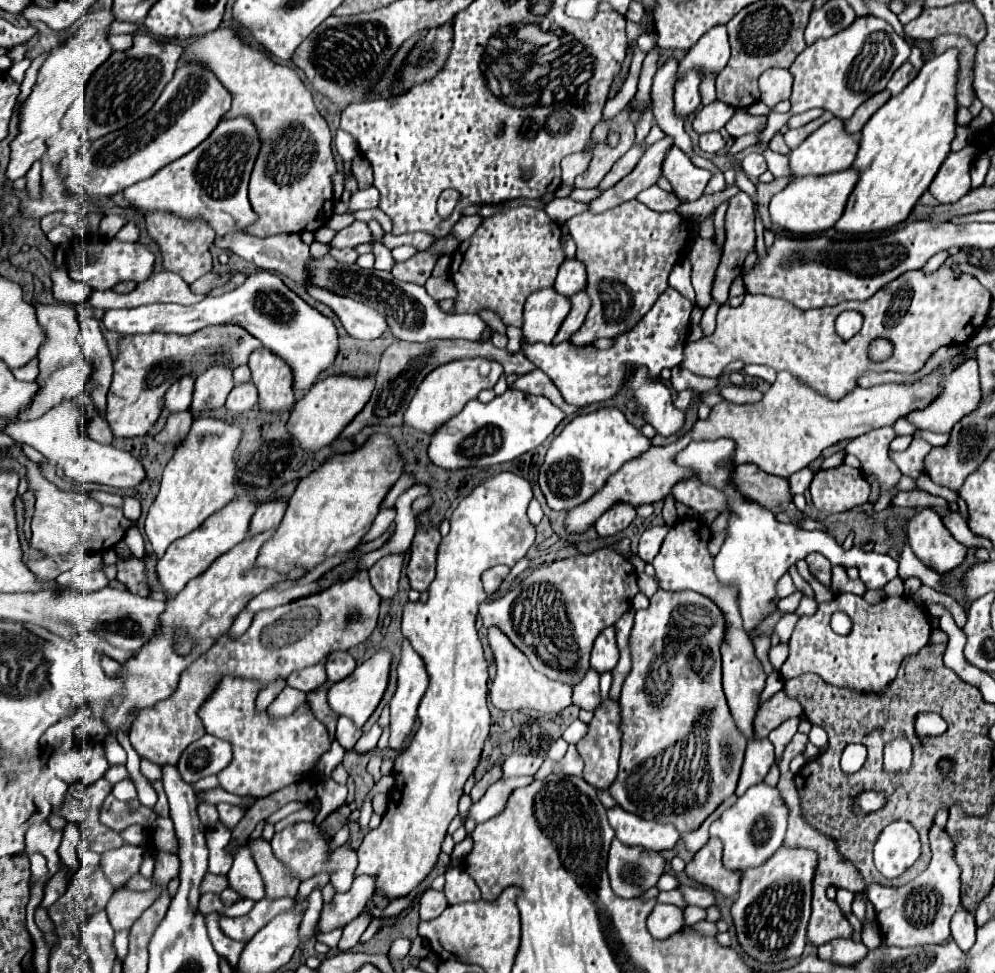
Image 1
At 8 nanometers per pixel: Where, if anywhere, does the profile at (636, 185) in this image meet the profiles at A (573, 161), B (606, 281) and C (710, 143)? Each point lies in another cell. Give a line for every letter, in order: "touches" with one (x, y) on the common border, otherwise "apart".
A: apart
B: touches (610, 208)
C: apart

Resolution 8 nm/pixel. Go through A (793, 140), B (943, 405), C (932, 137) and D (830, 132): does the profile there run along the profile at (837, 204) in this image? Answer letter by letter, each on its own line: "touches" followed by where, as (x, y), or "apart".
A: apart
B: apart
C: touches (849, 194)
D: touches (821, 175)

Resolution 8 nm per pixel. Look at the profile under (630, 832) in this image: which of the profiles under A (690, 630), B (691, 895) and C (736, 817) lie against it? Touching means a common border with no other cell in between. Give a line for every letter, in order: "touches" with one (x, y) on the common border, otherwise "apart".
A: touches (647, 819)
B: apart
C: apart

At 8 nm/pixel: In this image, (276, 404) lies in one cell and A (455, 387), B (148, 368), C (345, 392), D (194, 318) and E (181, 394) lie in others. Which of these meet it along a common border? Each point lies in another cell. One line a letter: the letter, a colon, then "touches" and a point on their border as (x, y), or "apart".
A: apart
B: touches (251, 353)
C: touches (293, 404)
D: touches (285, 364)
E: apart

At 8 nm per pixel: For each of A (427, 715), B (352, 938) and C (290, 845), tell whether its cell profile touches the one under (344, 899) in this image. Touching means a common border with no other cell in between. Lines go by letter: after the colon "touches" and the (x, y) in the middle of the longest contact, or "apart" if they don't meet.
A: touches (370, 875)
B: touches (352, 919)
C: touches (350, 887)

